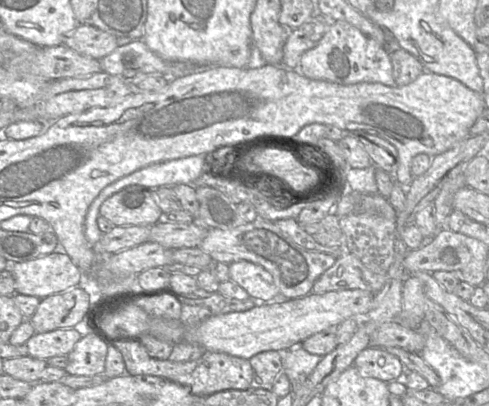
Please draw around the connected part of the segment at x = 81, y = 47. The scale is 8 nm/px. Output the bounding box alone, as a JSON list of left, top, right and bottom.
[64,24,117,60]

